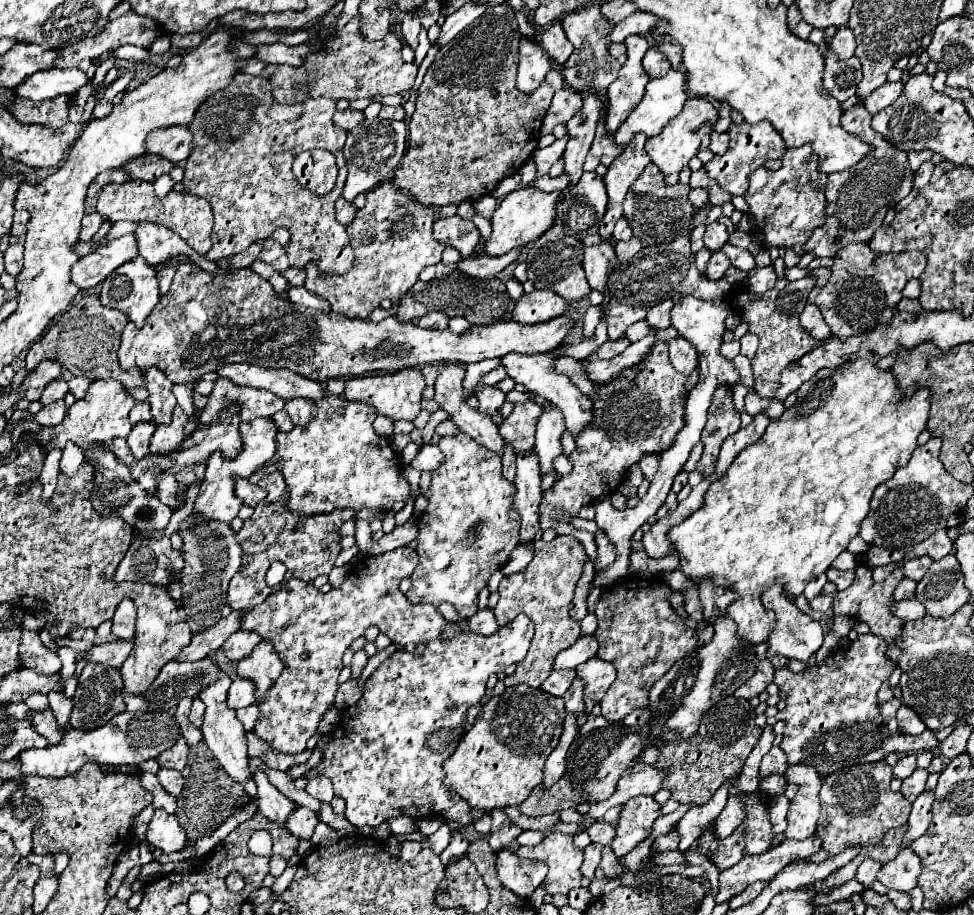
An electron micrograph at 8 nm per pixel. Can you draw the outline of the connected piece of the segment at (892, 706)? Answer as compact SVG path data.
M891 699L889 703L879 705L881 715L883 715L883 721L885 721L885 725L887 725L887 729L889 729L891 733L897 733L897 721L895 721L895 713L897 713L897 709L899 709L899 707L901 707L901 701L899 701L899 699Z

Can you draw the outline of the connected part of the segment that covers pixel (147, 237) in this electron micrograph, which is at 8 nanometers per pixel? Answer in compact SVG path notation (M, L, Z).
M140 222L134 235L139 243L139 255L154 267L167 259L185 254L192 262L210 274L225 275L235 271L233 268L222 269L206 260L204 256L193 251L183 239L166 227L150 222Z

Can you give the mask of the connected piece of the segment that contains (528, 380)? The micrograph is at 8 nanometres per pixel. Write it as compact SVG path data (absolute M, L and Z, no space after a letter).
M509 353L501 359L501 365L507 369L509 377L515 379L515 383L525 385L527 391L533 391L545 399L549 399L557 409L561 409L561 413L565 415L565 425L567 431L577 437L585 427L589 427L593 423L593 401L589 397L585 397L579 389L575 389L575 385L569 381L567 375L555 375L553 371L553 361L557 355L553 353L545 353L545 355L517 355L517 353Z

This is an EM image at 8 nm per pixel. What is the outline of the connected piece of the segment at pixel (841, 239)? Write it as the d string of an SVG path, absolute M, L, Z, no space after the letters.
M855 105L843 113L841 125L849 133L861 135L863 141L873 145L869 157L859 161L849 173L833 173L827 179L827 221L821 229L815 229L807 241L805 251L813 251L817 257L833 257L839 249L849 243L869 241L873 233L881 227L881 221L889 209L895 207L911 191L911 171L907 163L907 153L889 145L879 133L871 129L871 113L863 105Z

